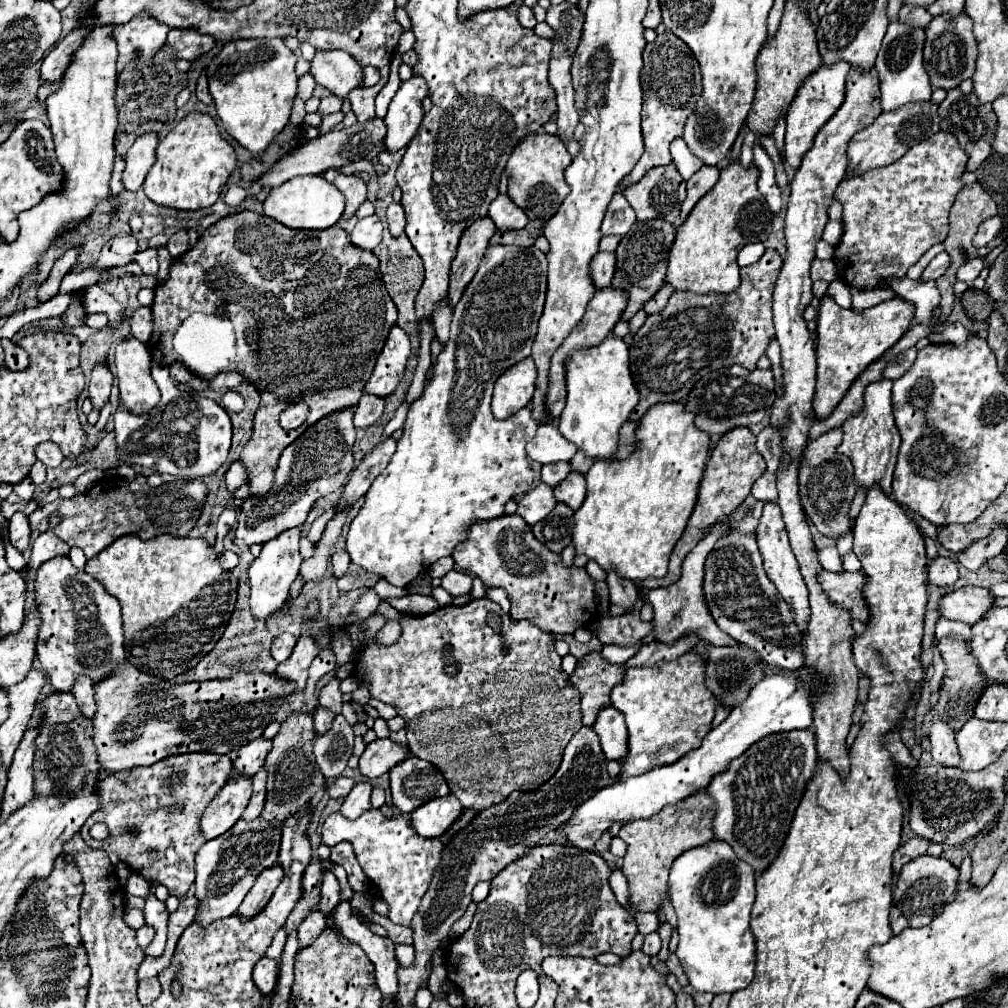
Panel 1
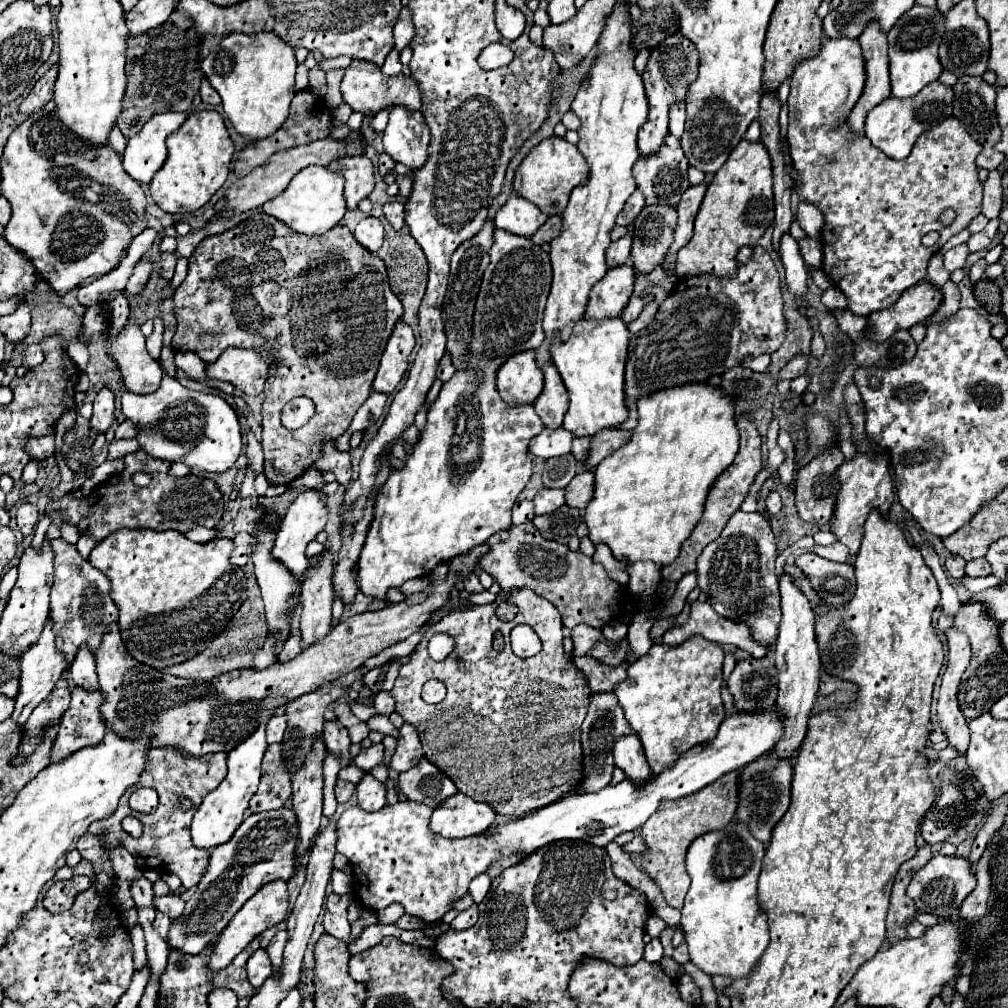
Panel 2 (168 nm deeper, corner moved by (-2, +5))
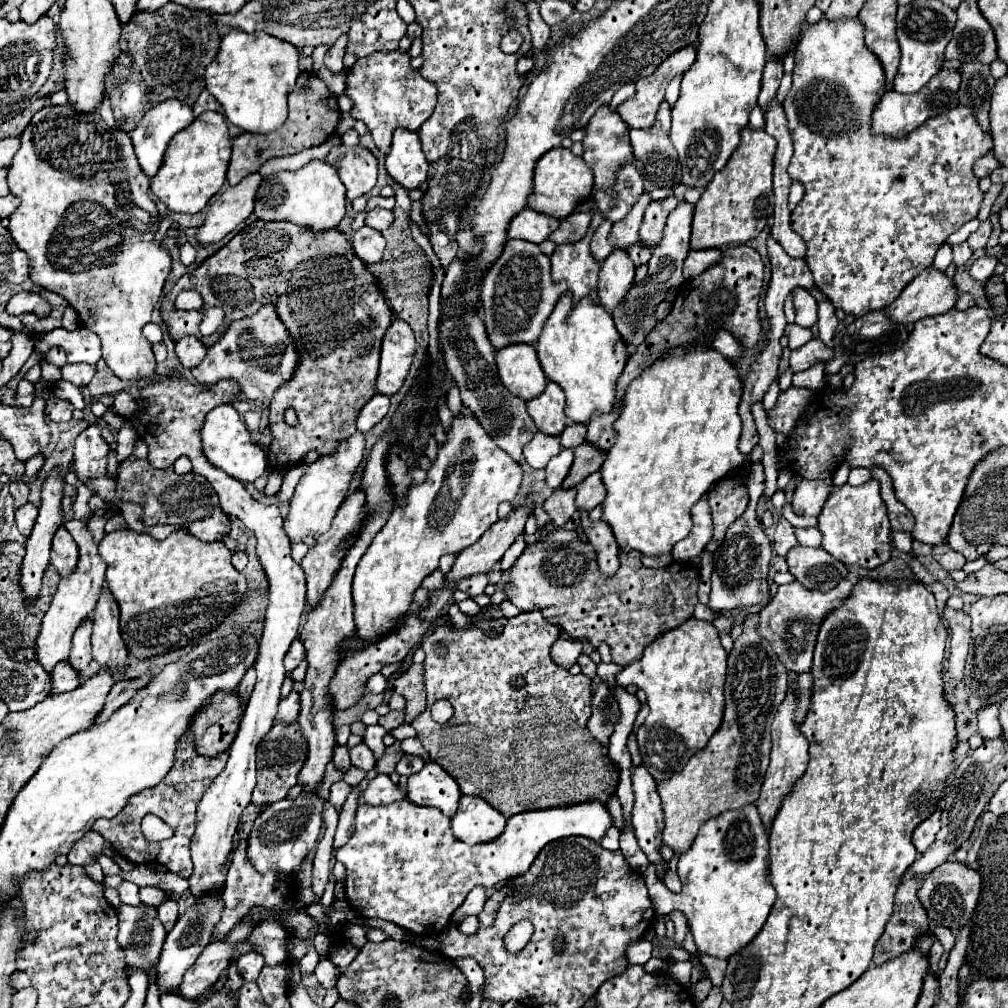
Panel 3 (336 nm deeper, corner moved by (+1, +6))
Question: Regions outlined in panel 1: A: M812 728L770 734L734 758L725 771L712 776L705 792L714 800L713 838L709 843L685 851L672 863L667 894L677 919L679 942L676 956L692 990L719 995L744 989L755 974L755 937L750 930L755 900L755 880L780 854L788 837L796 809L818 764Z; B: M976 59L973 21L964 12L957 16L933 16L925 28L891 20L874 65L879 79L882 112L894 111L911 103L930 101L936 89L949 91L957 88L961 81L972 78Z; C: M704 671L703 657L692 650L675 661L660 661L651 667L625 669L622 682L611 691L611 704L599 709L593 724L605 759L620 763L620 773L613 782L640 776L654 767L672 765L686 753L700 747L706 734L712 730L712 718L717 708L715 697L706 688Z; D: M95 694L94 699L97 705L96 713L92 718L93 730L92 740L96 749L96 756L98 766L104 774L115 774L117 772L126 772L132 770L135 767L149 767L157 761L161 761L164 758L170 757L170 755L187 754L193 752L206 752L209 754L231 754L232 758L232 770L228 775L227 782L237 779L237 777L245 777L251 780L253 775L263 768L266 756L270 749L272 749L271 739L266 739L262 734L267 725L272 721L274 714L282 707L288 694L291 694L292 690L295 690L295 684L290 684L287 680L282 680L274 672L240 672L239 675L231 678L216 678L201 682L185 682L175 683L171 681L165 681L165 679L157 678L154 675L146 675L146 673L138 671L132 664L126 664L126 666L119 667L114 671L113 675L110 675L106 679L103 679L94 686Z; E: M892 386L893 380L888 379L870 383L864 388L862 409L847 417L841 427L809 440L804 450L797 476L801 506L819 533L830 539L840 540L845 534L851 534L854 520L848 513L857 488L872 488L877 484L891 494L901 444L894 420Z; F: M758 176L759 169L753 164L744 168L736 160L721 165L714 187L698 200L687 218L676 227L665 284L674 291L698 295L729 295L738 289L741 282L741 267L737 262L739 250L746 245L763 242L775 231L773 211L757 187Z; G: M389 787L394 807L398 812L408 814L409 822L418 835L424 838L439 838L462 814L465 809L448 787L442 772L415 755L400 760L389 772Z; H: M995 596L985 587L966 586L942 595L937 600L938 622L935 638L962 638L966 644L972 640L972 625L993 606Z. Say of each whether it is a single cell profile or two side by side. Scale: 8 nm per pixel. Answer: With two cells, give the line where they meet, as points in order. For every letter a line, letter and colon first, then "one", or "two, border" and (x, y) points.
A: two, border (713, 838), (723, 840), (751, 867), (752, 872), (756, 876)
B: two, border (925, 28), (922, 65), (926, 70), (932, 90)
C: two, border (610, 705), (623, 715), (627, 732), (626, 753), (619, 762)
D: two, border (262, 736), (257, 736), (231, 754)
E: two, border (841, 425), (842, 438), (838, 450), (851, 461), (854, 483), (857, 487)
F: one
G: two, border (450, 792), (444, 796), (437, 796), (419, 804), (408, 814)
H: two, border (939, 618), (960, 620), (970, 626)

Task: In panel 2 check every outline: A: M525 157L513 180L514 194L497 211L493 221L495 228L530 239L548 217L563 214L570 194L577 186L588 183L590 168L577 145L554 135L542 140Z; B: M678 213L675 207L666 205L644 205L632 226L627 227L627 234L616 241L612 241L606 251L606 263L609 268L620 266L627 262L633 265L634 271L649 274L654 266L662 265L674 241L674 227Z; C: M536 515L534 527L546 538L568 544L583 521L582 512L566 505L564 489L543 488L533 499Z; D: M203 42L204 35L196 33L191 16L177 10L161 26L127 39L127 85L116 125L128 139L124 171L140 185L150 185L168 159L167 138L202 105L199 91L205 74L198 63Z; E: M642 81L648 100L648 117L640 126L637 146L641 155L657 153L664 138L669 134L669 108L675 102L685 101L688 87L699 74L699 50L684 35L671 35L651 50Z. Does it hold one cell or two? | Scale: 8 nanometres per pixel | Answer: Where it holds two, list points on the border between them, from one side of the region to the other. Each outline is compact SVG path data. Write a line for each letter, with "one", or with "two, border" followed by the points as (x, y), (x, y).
A: two, border (514, 194), (519, 194), (528, 199), (548, 216)
B: two, border (632, 225), (634, 234), (630, 246), (630, 261)
C: two, border (565, 505), (561, 505), (551, 513), (537, 515)
D: two, border (198, 94), (191, 100), (189, 107), (183, 111), (170, 110), (156, 113), (128, 139)
E: one

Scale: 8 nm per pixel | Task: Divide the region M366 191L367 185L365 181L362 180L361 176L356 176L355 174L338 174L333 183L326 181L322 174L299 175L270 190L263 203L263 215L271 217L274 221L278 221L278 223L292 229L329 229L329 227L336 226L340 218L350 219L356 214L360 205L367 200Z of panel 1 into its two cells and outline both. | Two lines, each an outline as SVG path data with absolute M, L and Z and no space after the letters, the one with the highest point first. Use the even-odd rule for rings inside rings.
M322 174L299 175L270 190L263 203L263 215L292 229L322 230L336 226L345 208L343 193Z
M338 174L333 182L345 197L345 208L342 212L342 219L350 219L356 214L357 209L367 199L367 185L361 176L355 174L344 175Z

